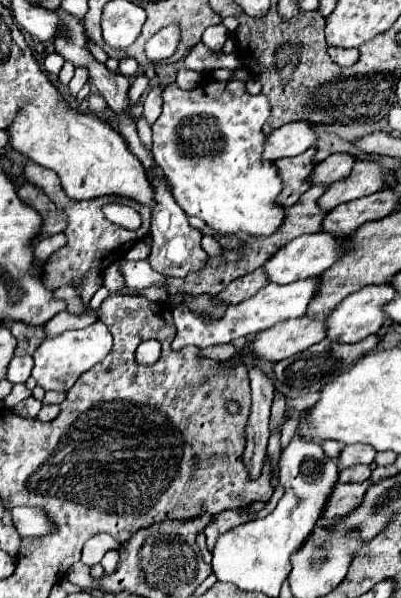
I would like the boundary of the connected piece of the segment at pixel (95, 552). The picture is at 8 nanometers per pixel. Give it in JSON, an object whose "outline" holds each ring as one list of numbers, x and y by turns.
{"outline":[[99,533,95,537,91,537,85,547,83,547,83,555,81,555,81,561,85,565,95,565,103,559,103,555,109,551,109,549,117,549,119,547,119,541,115,541,111,535,105,535,105,533]]}

